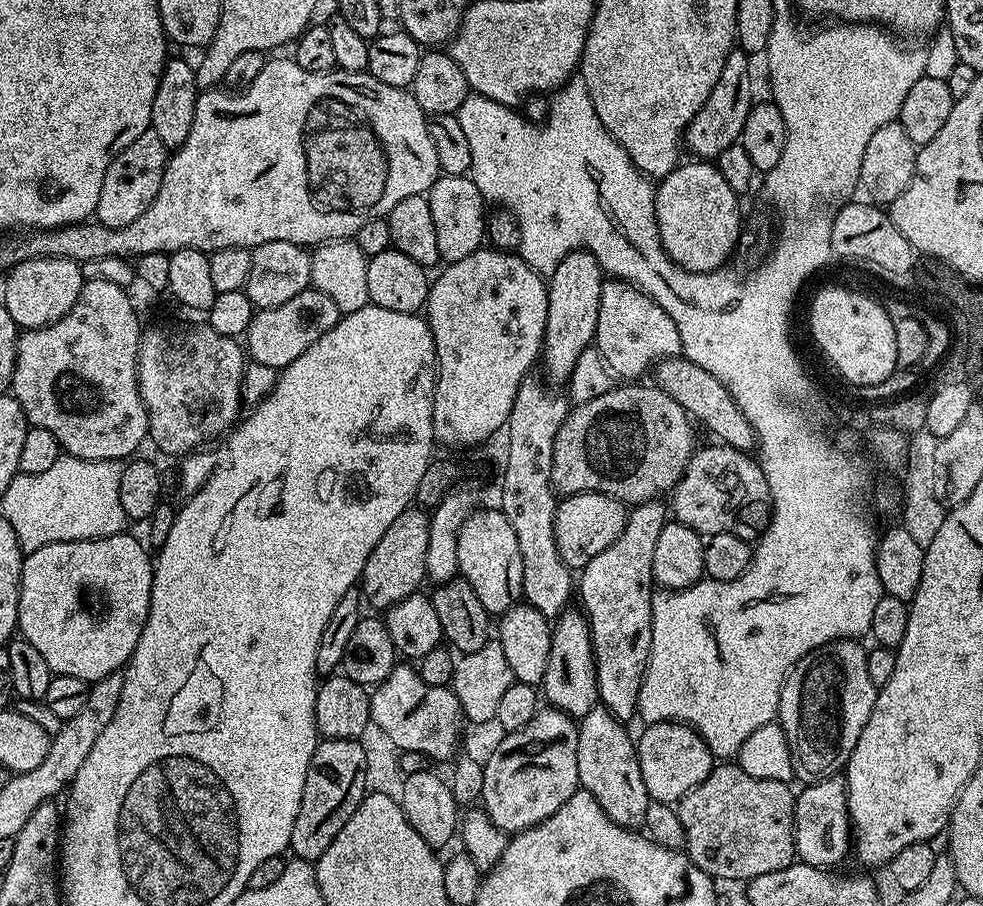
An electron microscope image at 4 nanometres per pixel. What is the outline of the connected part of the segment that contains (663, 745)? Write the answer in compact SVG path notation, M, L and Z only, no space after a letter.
M667 720L661 724L649 724L643 730L645 732L636 740L636 753L638 762L642 766L642 782L646 782L649 801L679 805L687 792L694 790L694 786L698 786L712 773L714 767L712 751L706 746L702 737L688 724Z

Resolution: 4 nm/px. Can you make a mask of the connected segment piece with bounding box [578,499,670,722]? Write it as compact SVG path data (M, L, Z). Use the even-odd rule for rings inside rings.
M659 499L648 500L644 504L635 505L628 512L628 521L624 523L622 534L618 534L618 538L614 538L614 542L610 542L610 546L606 546L606 550L602 550L602 554L598 554L594 558L590 558L590 562L586 562L584 568L578 572L578 598L580 600L583 611L588 617L588 625L592 628L592 649L594 650L594 658L596 659L596 677L598 678L598 694L600 695L599 703L607 710L615 720L628 722L631 716L637 715L636 707L638 706L638 694L642 690L642 682L646 674L646 666L650 658L650 642L652 641L652 597L654 595L654 581L652 571L654 570L654 549L658 546L658 538L662 534L662 526L669 523L670 512L667 507L660 505Z

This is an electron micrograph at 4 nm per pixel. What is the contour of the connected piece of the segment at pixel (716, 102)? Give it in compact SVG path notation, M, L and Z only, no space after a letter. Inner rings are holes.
M733 47L726 58L726 66L722 66L722 74L718 74L718 82L714 82L714 90L710 90L710 98L702 102L702 110L694 114L688 124L682 141L683 147L693 152L696 158L719 158L722 150L739 141L742 126L746 126L746 114L750 114L754 97L752 97L752 68L748 65L749 53L743 48Z

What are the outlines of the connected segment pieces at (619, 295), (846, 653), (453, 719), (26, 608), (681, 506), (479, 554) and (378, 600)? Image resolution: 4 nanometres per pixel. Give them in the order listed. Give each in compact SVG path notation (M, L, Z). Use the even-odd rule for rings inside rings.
M605 279L602 294L598 302L598 326L594 347L600 352L607 364L608 371L621 381L632 382L643 372L651 373L657 363L668 360L672 356L681 355L678 326L674 326L674 318L636 287L625 280Z
M845 639L824 644L809 656L802 657L784 680L780 691L778 723L786 734L786 742L790 742L792 775L797 781L801 780L801 785L817 784L843 773L854 746L858 746L862 726L866 726L870 710L874 710L878 686L870 682L868 652L860 644L863 643Z
M397 663L395 670L371 689L370 710L371 721L401 753L417 751L428 756L432 762L451 761L457 755L456 743L460 740L460 731L466 728L464 711L460 709L458 698L451 687L432 688L422 682L419 671L411 663Z
M128 535L54 542L25 555L20 571L18 632L46 658L46 666L50 666L55 675L95 682L111 672L121 671L134 654L134 646L138 646L138 638L142 638L142 626L146 626L148 617L154 560L143 543L140 545Z
M712 442L709 448L704 448L701 452L700 449L693 451L682 478L676 482L670 493L670 499L670 512L675 523L690 526L690 530L705 538L714 534L734 534L743 540L756 542L772 520L772 495L766 482L766 474L749 453L739 452L729 444Z
M477 507L466 518L466 522L462 522L462 530L458 530L458 572L462 579L470 582L474 594L478 594L478 602L482 602L489 614L509 612L515 604L521 603L524 595L521 551L518 548L517 535L499 507Z
M410 506L394 518L394 523L382 534L378 546L366 558L362 577L362 596L379 610L392 608L407 596L417 595L420 583L426 580L426 546L430 543L429 513L423 507Z

